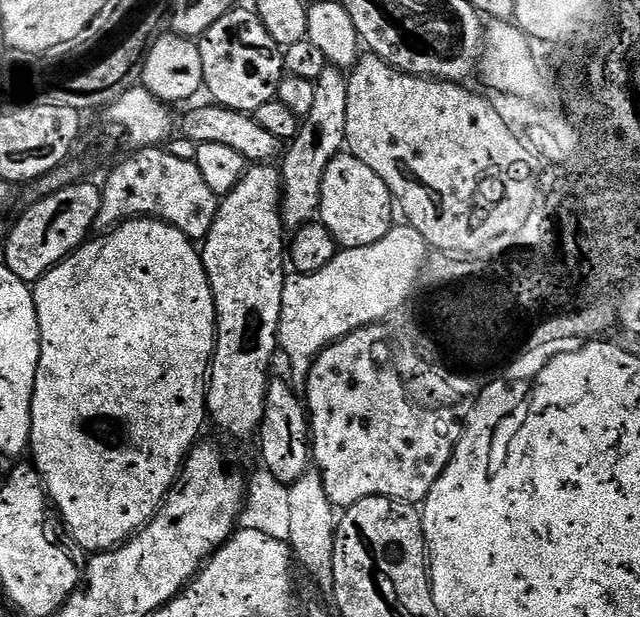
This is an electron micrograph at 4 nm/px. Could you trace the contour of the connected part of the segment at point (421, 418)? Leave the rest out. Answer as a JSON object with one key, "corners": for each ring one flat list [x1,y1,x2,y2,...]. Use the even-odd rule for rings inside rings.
{"corners":[[378,323,356,329,351,331,351,335,347,335,343,339,339,339,335,344,327,346,313,360,313,366,309,368,309,376,304,382,304,385,306,385,305,393,303,389,303,399,307,404,309,415,313,460,320,472,323,483,326,485,327,499,341,511,350,509,355,503,359,503,368,497,386,497,392,501,404,501,406,503,424,502,425,496,431,491,431,487,435,487,439,475,443,475,443,471,449,466,449,460,453,458,455,447,461,439,461,430,465,427,465,416,479,393,478,382,472,376,466,375,464,372,462,372,463,374,452,373,441,362,441,353,436,349,438,346,430,334,429,338,423,330,416,329,413,325,393,324]]}

